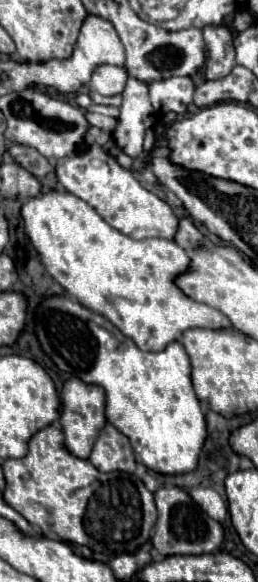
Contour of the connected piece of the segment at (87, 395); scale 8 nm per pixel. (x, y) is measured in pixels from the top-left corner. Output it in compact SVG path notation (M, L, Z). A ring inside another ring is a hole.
M69 378L61 390L61 404L63 404L63 416L59 418L59 422L65 432L65 444L73 456L87 458L93 450L97 434L107 422L105 420L105 390L97 384L87 384L79 378Z

